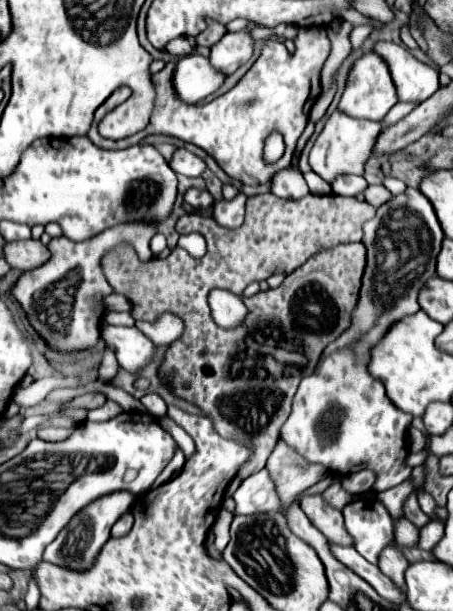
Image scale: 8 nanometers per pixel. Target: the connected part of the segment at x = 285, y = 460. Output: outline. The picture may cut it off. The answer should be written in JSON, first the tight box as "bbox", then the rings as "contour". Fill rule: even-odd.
{"bbox":[265,439,329,509],"contour":[[[281,439],[277,447],[273,449],[265,467],[269,469],[269,475],[273,477],[283,509],[289,509],[291,505],[299,503],[299,497],[311,485],[319,483],[321,479],[329,475],[329,471],[325,471],[323,465],[307,463],[301,455],[289,449]]]}

